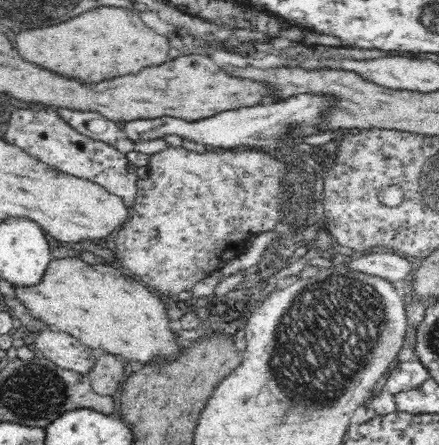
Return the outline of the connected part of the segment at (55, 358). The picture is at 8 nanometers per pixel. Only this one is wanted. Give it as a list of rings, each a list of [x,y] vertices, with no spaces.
[[[44,330],[34,335],[34,342],[46,360],[60,369],[88,374],[96,358],[93,348],[64,332]]]

